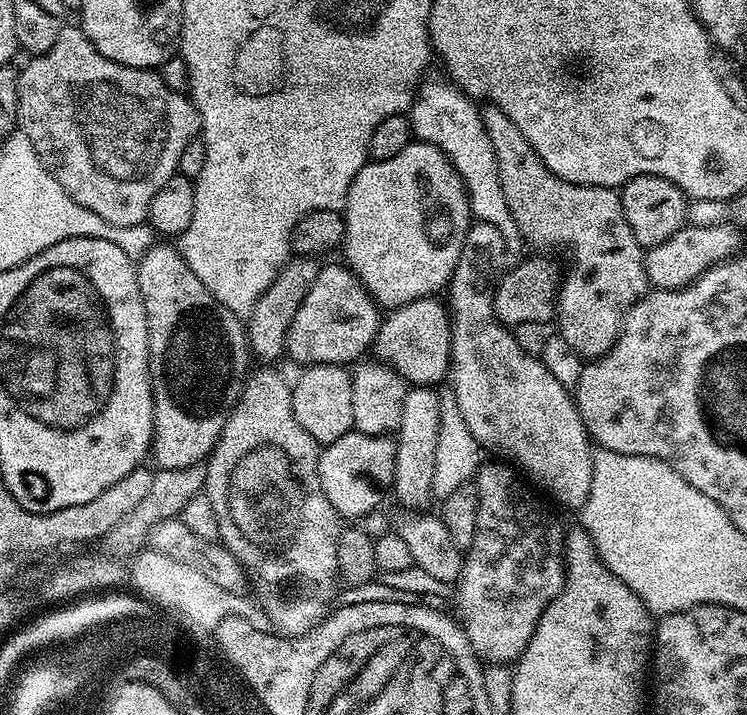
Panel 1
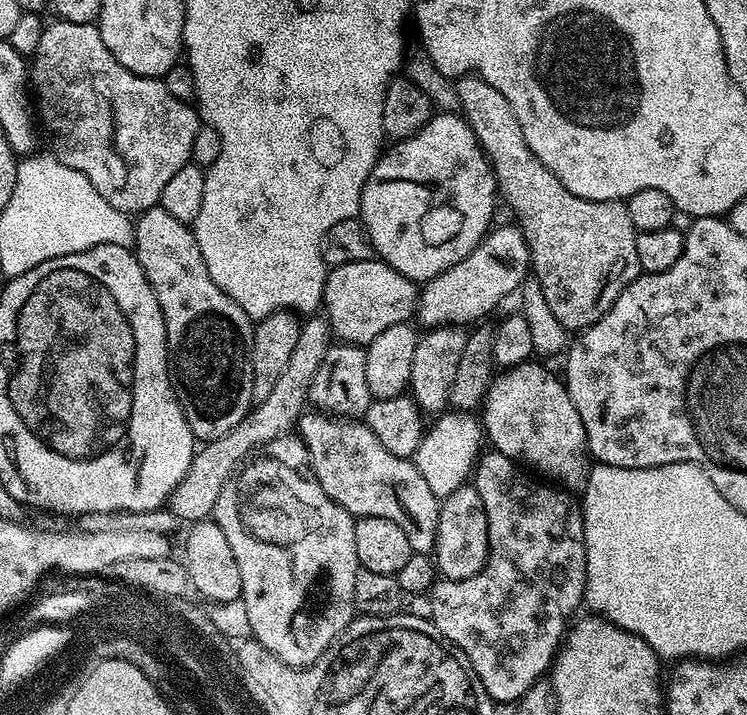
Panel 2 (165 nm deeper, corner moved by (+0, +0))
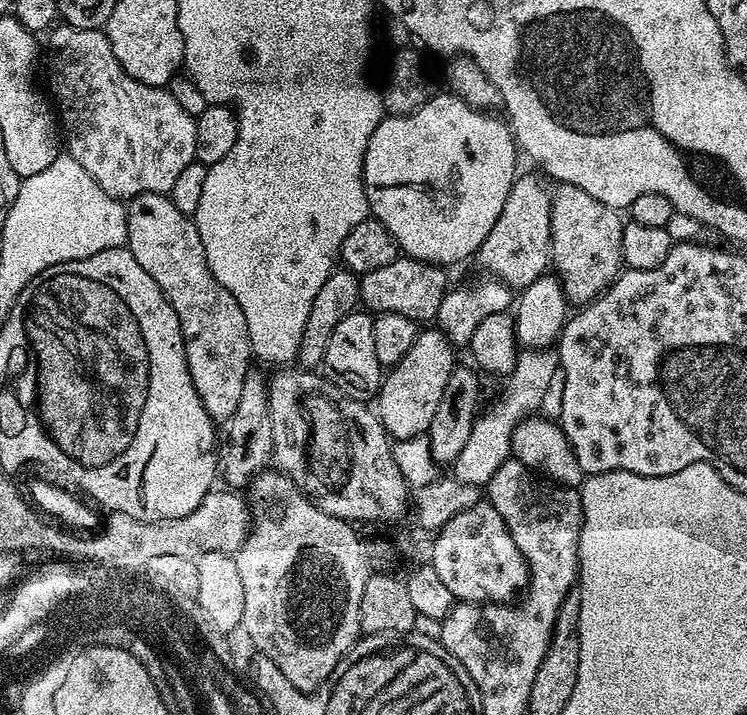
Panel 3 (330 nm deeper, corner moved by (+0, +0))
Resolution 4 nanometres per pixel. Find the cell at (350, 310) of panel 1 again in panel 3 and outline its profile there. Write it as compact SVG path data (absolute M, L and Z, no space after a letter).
M401 255L390 262L390 266L382 266L360 276L360 304L373 314L393 312L417 322L435 321L438 306L442 306L442 298L450 287L450 281L444 272L447 271L441 265Z

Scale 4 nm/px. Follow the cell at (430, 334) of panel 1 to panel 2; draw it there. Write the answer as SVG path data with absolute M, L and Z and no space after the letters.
M493 227L462 262L450 266L450 270L438 274L419 289L418 320L420 316L423 327L428 330L475 325L488 318L511 292L513 295L519 289L529 270L528 247L519 228Z

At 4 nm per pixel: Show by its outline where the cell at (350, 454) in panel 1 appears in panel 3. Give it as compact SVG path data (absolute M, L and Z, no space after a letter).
M439 327L425 328L428 328L425 332L424 329L417 331L414 346L406 350L402 359L387 369L374 400L374 411L384 431L396 442L427 433L438 411L438 402L442 402L442 390L446 390L446 382L450 382L450 374L458 364L457 349Z

